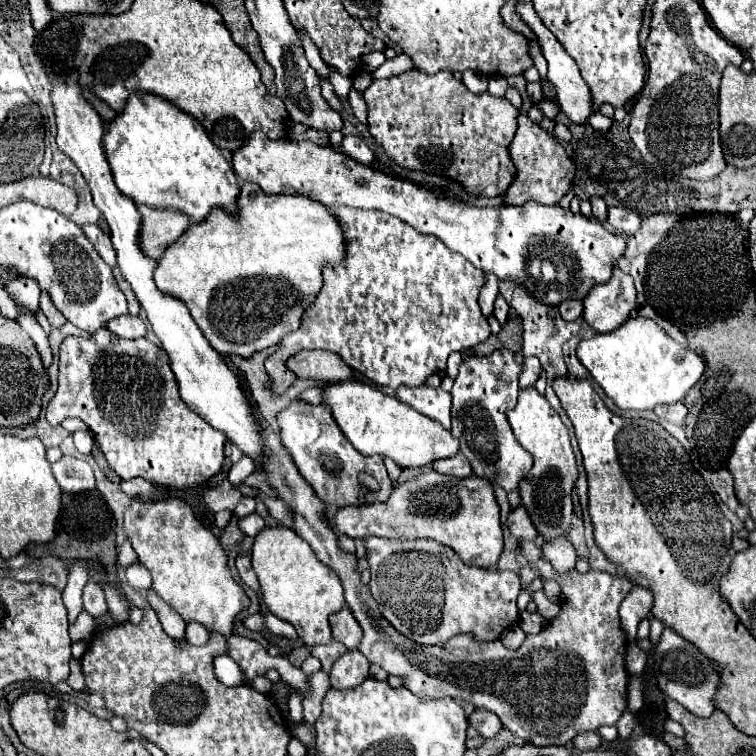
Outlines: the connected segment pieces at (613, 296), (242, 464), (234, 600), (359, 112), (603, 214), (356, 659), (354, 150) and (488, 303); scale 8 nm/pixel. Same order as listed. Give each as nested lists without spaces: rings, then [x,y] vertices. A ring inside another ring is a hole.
[[[617,264],[607,282],[595,284],[583,300],[583,318],[599,334],[619,328],[635,308],[633,278]]]
[[[243,456],[237,464],[231,466],[231,470],[229,470],[229,482],[231,482],[231,484],[241,484],[241,482],[245,482],[245,478],[247,478],[251,472],[255,472],[255,464],[251,464],[251,462],[247,460],[247,456]]]
[[[133,498],[125,506],[125,536],[131,542],[133,550],[139,556],[139,562],[151,572],[153,578],[153,590],[171,606],[175,608],[185,622],[201,622],[207,630],[215,630],[219,634],[229,636],[233,628],[233,618],[249,606],[249,600],[241,586],[233,580],[229,568],[227,568],[227,554],[221,546],[221,542],[213,536],[211,530],[201,526],[201,522],[195,520],[189,504],[181,498],[167,498],[159,502],[145,502],[139,498]],[[179,596],[185,596],[185,604],[179,604]]]
[[[355,88],[349,92],[349,104],[351,104],[351,108],[353,108],[355,118],[357,118],[361,124],[365,124],[365,122],[367,122],[367,104],[365,104],[361,92],[357,92]]]
[[[591,198],[591,206],[593,206],[593,218],[603,224],[607,220],[607,204],[603,202],[603,198]]]
[[[359,650],[345,652],[331,670],[331,686],[333,688],[355,688],[369,676],[369,662]]]
[[[349,134],[349,136],[343,136],[341,140],[341,148],[347,156],[351,156],[353,160],[357,162],[363,162],[363,164],[371,164],[371,160],[375,158],[371,148],[365,144],[365,140],[361,136],[355,136],[355,134]]]
[[[487,274],[487,284],[483,286],[481,294],[479,294],[479,306],[483,316],[491,316],[493,314],[493,302],[497,298],[497,278],[493,274]]]

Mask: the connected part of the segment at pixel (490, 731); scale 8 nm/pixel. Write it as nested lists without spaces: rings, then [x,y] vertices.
[[[477,708],[477,710],[469,716],[469,722],[471,722],[471,726],[473,726],[485,740],[493,738],[493,736],[503,728],[501,720],[499,720],[495,714],[491,714],[491,712],[487,712],[487,710],[481,710],[481,708]]]

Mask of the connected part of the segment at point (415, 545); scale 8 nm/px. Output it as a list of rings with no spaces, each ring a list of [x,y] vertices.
[[[365,538],[367,560],[371,570],[371,596],[379,604],[381,616],[405,638],[423,646],[443,646],[457,634],[473,634],[477,642],[497,640],[505,628],[519,620],[517,594],[521,590],[519,576],[509,570],[475,568],[467,566],[449,548],[435,544],[433,540],[383,540]]]

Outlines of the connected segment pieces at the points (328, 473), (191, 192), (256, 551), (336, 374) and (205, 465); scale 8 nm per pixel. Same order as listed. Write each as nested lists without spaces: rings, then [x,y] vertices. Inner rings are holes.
[[[293,400],[283,412],[279,412],[277,422],[281,428],[281,444],[289,450],[301,476],[313,486],[315,494],[325,504],[335,506],[335,508],[343,504],[363,506],[363,504],[373,504],[373,502],[385,502],[389,498],[393,486],[387,476],[383,458],[377,454],[369,458],[359,454],[351,446],[351,442],[343,436],[343,432],[335,424],[327,406],[313,406],[301,400]],[[361,474],[369,474],[373,480],[377,480],[379,490],[371,492],[367,486],[363,486],[359,480]]]
[[[133,92],[127,100],[125,110],[109,124],[103,144],[107,148],[107,160],[111,164],[115,184],[135,204],[145,204],[161,210],[177,210],[187,214],[189,222],[203,222],[209,216],[211,208],[221,208],[229,214],[239,212],[235,200],[239,198],[241,186],[227,156],[209,140],[199,120],[181,112],[171,102],[147,92]]]
[[[263,528],[253,542],[251,564],[261,586],[263,602],[271,614],[289,622],[307,646],[331,642],[329,616],[345,606],[343,586],[339,576],[315,556],[307,542],[303,542],[291,528]]]
[[[303,350],[287,360],[287,366],[297,378],[311,378],[321,382],[351,380],[353,370],[343,362],[343,358],[329,350]]]
[[[101,328],[99,332],[95,332],[89,338],[77,338],[77,336],[69,336],[63,340],[61,350],[59,350],[59,388],[55,392],[55,396],[51,398],[49,406],[47,406],[47,422],[49,424],[61,424],[65,418],[81,418],[89,430],[95,434],[95,442],[99,444],[103,456],[107,458],[109,466],[117,472],[119,478],[123,480],[133,480],[133,478],[145,478],[149,482],[153,482],[155,486],[163,486],[163,488],[191,488],[191,486],[199,486],[203,482],[207,482],[211,476],[215,476],[221,466],[223,466],[223,446],[227,442],[227,438],[223,436],[223,432],[211,428],[203,418],[195,416],[195,412],[191,412],[187,408],[187,404],[181,400],[179,396],[179,386],[175,382],[175,374],[169,366],[169,358],[167,352],[159,346],[155,346],[153,342],[149,342],[147,338],[137,338],[137,340],[119,340],[117,336],[111,336],[105,328]]]

